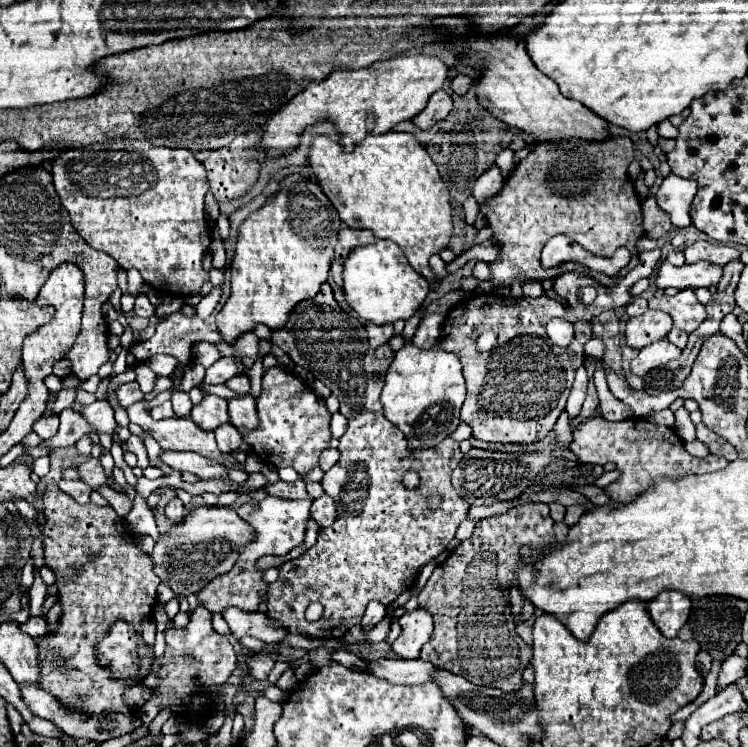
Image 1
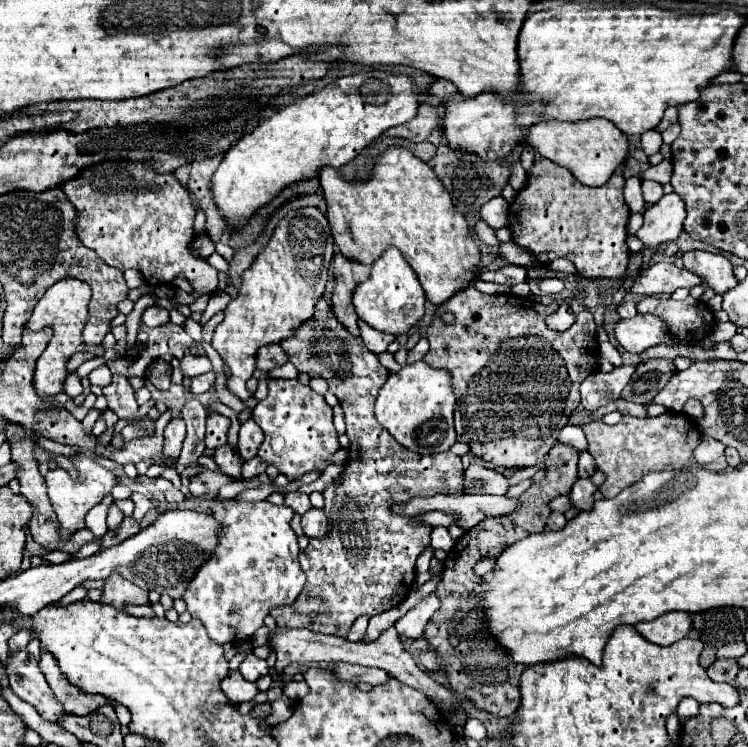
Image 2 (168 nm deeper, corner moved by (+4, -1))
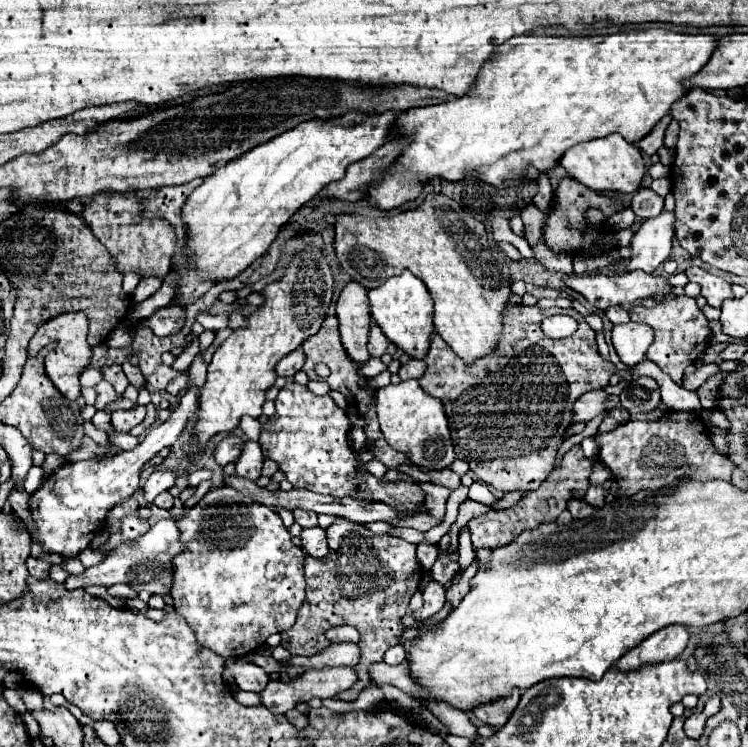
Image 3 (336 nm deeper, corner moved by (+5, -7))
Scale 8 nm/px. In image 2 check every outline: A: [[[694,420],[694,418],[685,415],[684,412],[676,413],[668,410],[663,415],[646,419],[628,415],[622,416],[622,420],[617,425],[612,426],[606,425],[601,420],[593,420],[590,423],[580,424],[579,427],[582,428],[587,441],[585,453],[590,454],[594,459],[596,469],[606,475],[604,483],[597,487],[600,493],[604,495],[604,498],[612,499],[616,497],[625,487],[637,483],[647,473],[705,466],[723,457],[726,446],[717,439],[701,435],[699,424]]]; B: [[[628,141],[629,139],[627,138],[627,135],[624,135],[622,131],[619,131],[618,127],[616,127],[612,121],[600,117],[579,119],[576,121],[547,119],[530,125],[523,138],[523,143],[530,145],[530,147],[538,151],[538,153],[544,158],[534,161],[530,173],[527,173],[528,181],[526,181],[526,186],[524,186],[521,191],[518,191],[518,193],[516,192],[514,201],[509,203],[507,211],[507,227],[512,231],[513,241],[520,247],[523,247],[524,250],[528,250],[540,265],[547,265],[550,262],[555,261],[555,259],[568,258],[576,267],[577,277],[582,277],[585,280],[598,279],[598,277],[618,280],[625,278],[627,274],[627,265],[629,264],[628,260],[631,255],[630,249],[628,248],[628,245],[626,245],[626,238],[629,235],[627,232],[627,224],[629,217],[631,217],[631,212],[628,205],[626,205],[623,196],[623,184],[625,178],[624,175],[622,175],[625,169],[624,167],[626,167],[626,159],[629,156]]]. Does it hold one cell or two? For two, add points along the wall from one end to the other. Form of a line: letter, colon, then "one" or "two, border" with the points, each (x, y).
A: two, border (703, 436), (697, 442), (692, 452), (693, 459), (697, 465)
B: two, border (544, 158), (550, 158), (565, 166), (581, 182), (592, 186), (605, 182), (625, 160)

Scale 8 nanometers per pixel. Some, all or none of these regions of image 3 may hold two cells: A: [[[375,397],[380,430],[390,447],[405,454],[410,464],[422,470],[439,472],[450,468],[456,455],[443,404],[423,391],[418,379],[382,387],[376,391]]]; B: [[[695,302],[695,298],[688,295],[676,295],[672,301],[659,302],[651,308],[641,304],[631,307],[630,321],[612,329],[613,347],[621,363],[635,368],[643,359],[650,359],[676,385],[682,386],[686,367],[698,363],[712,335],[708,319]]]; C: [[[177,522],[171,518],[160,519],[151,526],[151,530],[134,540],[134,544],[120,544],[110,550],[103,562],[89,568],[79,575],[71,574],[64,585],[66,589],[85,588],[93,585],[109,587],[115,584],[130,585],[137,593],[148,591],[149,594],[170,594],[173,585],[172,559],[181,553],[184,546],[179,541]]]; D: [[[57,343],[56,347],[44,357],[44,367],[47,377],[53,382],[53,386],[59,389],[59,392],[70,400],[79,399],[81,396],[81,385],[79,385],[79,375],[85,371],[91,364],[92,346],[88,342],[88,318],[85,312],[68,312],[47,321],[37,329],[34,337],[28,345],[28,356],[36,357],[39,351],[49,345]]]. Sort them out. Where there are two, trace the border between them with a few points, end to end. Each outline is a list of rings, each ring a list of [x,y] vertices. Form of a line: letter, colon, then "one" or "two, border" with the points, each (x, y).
A: one
B: two, border (630, 320), (644, 322), (653, 332), (653, 340), (645, 352), (646, 357)
C: one
D: one

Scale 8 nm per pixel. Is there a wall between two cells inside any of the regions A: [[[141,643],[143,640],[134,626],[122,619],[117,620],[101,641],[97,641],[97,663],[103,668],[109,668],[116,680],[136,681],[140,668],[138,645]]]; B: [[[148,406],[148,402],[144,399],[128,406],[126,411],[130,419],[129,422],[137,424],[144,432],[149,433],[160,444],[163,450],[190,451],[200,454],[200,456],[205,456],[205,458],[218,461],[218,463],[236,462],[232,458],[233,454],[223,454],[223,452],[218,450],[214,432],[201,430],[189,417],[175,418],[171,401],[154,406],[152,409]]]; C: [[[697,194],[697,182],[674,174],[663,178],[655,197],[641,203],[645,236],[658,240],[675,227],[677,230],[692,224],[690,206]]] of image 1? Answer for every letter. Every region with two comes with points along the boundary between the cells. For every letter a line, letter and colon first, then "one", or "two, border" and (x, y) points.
A: one
B: two, border (151, 409), (150, 414), (155, 419), (174, 417)
C: two, border (655, 197), (655, 202), (667, 215), (673, 227)

